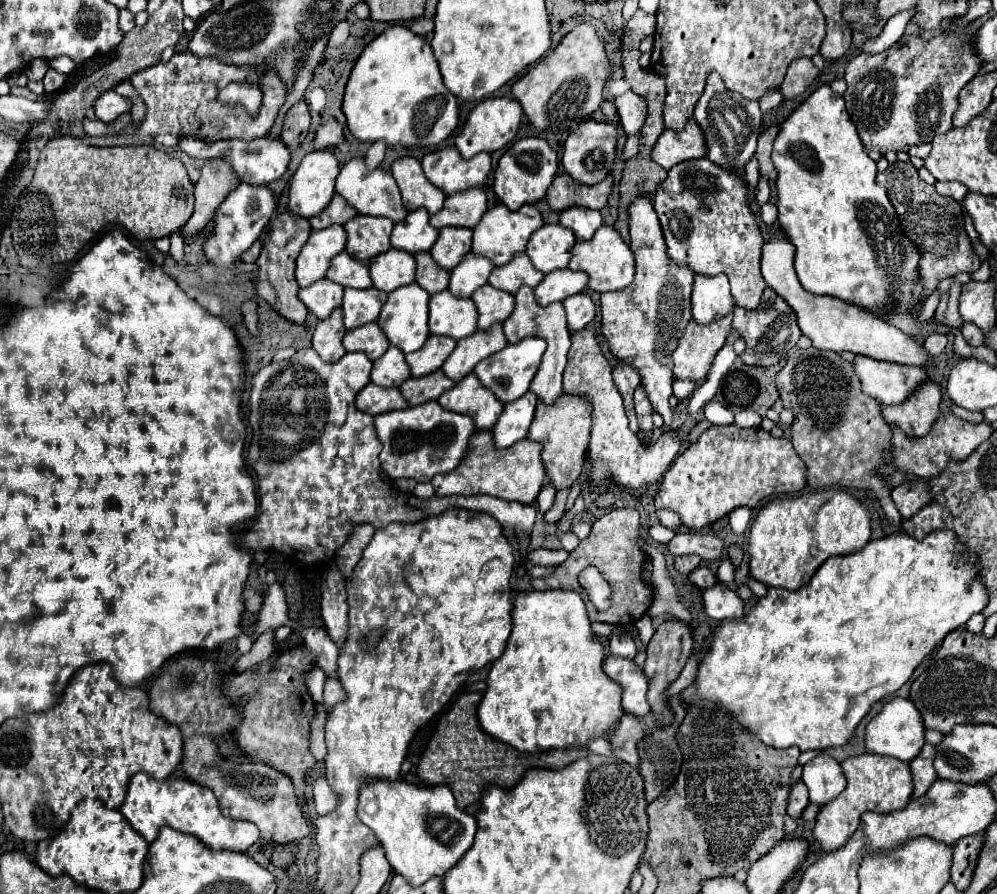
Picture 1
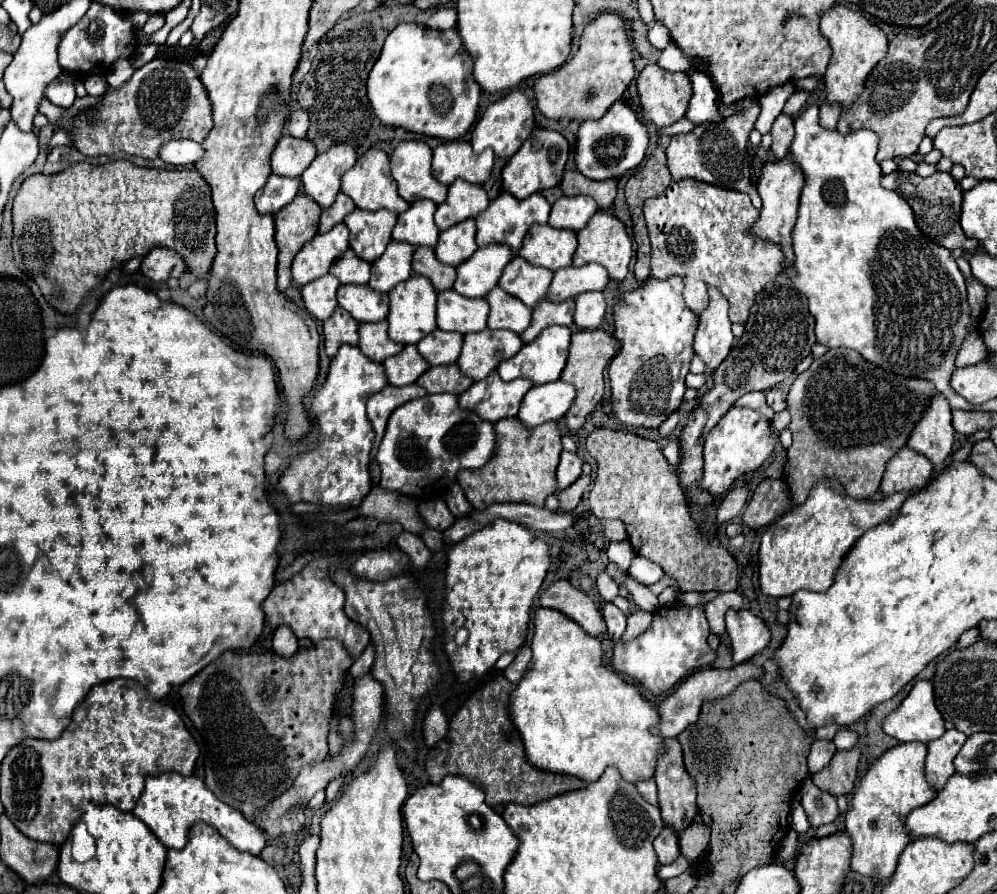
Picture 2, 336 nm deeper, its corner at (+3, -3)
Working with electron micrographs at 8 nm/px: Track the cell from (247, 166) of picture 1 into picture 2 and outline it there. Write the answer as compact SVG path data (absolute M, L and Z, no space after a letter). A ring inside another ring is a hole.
M283 135L271 157L271 169L275 175L299 177L307 165L317 157L317 149L309 139L297 139Z

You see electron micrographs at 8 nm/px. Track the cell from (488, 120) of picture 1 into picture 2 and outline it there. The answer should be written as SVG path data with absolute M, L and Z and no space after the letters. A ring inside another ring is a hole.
M511 91L497 103L489 105L487 111L483 113L483 117L477 121L477 125L471 133L473 151L481 153L483 149L491 147L497 157L509 159L511 155L517 153L517 149L523 145L523 141L531 135L533 127L535 127L535 111L533 111L531 99L527 95L523 95L521 91Z

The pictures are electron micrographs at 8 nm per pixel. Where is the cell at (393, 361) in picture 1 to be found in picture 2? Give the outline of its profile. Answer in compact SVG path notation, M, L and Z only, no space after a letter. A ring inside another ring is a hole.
M407 345L399 355L385 359L383 365L385 365L385 371L387 371L389 385L395 385L395 387L415 383L419 379L419 375L423 375L431 367L421 357L421 353L417 351L415 345Z

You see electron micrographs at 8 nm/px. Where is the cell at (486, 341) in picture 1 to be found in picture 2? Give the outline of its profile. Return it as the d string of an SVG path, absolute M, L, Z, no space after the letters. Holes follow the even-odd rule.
M483 329L477 333L467 333L463 341L461 355L457 365L471 379L485 379L491 371L495 371L497 363L511 359L521 349L523 341L513 331L491 331Z

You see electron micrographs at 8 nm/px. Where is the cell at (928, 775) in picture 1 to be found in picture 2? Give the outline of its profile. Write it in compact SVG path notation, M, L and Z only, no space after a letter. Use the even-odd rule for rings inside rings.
M949 729L943 733L943 737L929 743L925 771L927 771L929 785L935 787L937 791L941 791L945 787L945 783L949 781L949 777L955 773L953 759L959 753L959 749L963 747L965 739L967 739L967 735L961 733L959 729Z

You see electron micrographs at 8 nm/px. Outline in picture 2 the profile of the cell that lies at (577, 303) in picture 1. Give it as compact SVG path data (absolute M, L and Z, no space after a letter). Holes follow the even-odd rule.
M601 291L581 293L577 299L575 309L575 325L579 329L597 329L605 315L605 297Z

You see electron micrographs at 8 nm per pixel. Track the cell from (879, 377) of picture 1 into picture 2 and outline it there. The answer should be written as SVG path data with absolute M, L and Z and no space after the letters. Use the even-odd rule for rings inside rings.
M937 393L923 413L923 419L915 425L907 447L925 455L935 467L939 467L951 455L953 443L955 431L951 425L951 407L947 399Z

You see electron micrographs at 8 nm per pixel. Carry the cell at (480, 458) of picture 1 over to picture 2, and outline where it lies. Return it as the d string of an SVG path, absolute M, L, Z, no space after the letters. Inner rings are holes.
M511 417L497 421L495 433L497 433L497 445L493 459L479 469L479 477L477 469L461 471L457 477L467 501L477 511L487 509L491 503L533 503L541 507L545 499L557 491L555 471L559 455L563 451L559 425L555 421L549 421L539 427L525 429L517 417ZM507 459L509 459L509 469L507 469Z

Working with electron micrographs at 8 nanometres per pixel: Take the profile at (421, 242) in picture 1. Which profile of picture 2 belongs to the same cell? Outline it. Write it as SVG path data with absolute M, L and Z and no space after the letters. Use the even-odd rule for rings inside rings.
M429 199L411 203L411 207L397 219L397 225L393 229L393 241L407 241L413 247L435 247L439 239L439 229L433 221L433 213L435 203Z

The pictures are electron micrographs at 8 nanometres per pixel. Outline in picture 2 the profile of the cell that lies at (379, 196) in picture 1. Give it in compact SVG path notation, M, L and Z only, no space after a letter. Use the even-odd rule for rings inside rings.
M369 149L365 155L361 155L357 159L357 163L353 165L353 169L349 169L343 179L341 179L341 191L347 193L355 205L359 209L367 209L367 211L377 211L377 209L389 209L395 213L403 213L405 209L409 209L409 203L405 199L399 197L397 193L397 185L389 173L389 157L383 149Z

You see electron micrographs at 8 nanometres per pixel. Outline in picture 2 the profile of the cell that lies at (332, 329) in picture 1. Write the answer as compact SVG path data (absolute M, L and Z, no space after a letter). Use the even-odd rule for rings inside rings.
M337 307L337 309L333 311L333 315L323 321L325 353L327 353L329 357L335 357L337 349L339 349L343 343L357 345L357 343L359 343L357 327L359 327L359 323L357 323L345 309Z

